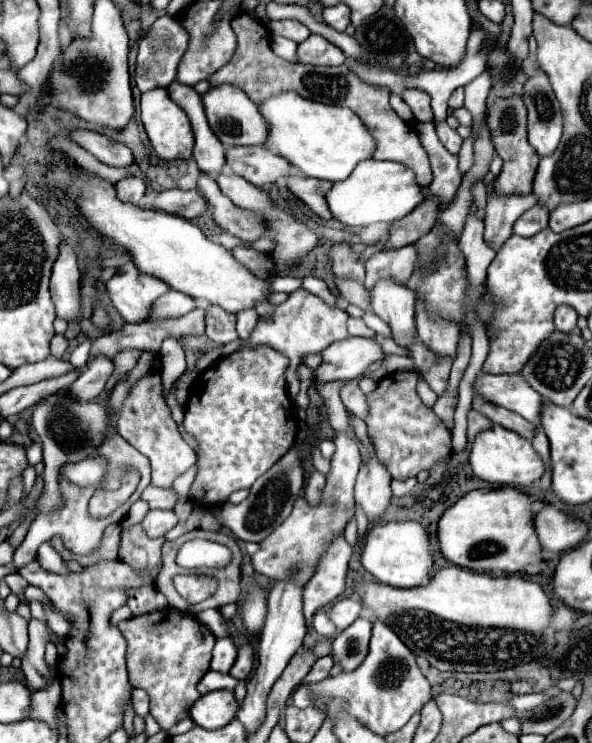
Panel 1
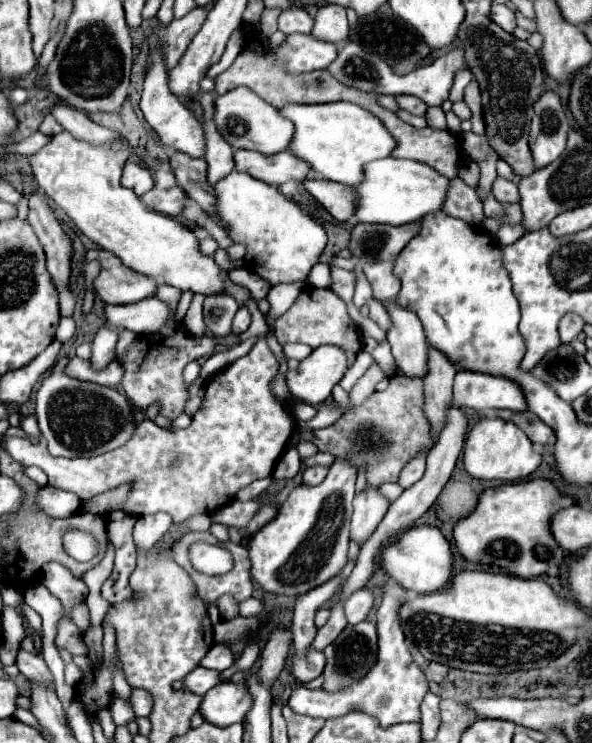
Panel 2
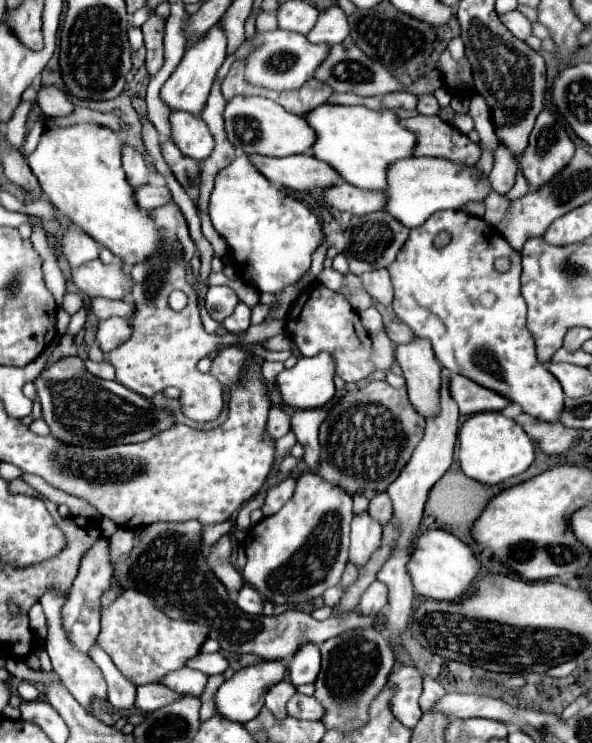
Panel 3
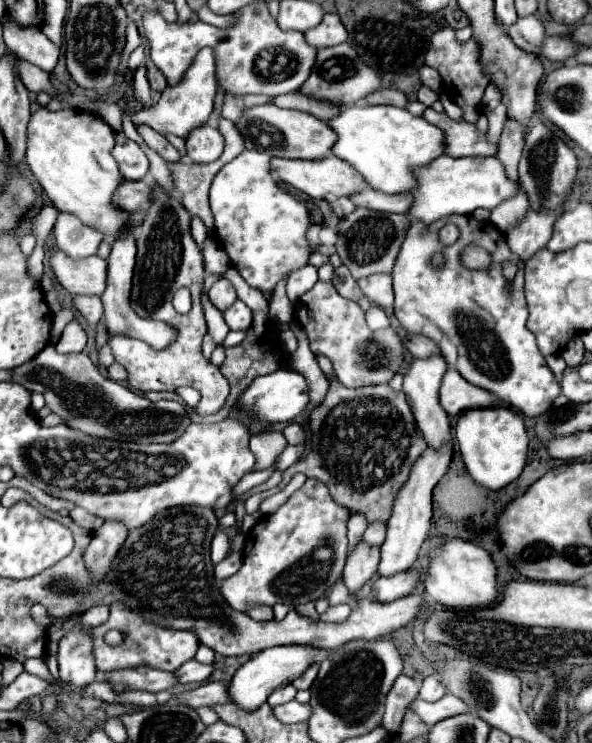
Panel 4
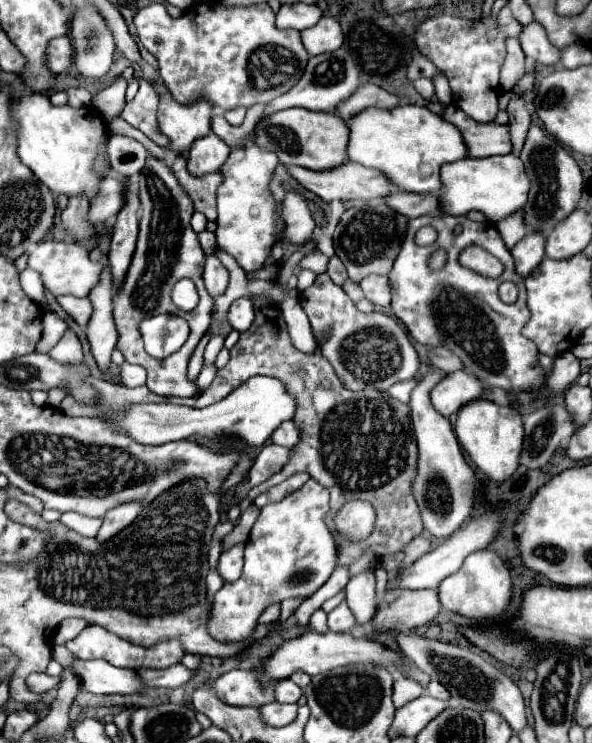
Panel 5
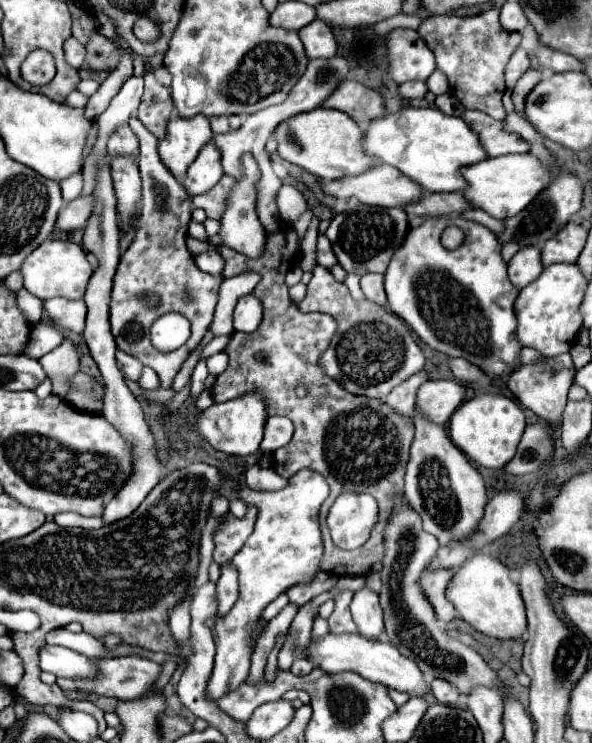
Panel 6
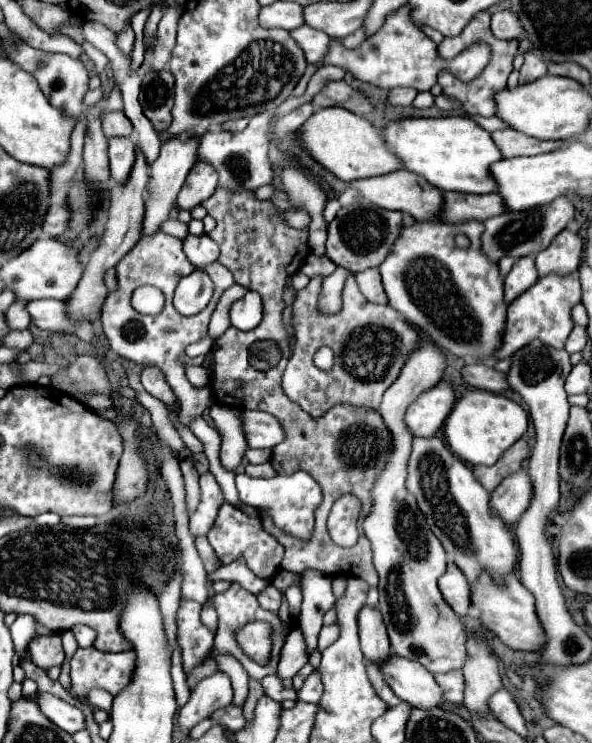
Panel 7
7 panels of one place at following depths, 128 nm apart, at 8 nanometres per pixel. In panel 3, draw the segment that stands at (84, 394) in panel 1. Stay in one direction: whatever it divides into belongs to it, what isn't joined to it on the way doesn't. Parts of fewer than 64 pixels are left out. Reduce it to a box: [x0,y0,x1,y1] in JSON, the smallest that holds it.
[96,318,132,354]

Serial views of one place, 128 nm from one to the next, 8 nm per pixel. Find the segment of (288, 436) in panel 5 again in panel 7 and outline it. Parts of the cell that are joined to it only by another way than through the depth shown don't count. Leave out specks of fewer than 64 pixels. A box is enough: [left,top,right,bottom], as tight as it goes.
[244,412,284,448]

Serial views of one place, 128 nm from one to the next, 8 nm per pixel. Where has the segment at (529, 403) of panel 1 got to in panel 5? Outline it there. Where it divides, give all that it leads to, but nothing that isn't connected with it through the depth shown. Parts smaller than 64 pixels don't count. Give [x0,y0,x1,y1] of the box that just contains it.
[430,370,484,418]

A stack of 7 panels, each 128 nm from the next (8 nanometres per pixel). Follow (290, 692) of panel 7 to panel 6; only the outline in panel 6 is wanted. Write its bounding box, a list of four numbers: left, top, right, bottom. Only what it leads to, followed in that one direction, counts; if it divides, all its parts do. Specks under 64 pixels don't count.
[264,636,285,682]

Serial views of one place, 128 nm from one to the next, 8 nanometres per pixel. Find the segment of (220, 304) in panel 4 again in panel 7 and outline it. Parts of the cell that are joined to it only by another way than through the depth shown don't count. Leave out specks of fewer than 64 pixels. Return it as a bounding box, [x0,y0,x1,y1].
[184,234,220,270]

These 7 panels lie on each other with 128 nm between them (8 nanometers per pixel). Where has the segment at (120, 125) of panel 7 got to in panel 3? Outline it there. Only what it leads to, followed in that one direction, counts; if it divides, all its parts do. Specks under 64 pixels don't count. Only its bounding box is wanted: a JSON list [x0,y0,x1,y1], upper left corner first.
[122,146,148,188]

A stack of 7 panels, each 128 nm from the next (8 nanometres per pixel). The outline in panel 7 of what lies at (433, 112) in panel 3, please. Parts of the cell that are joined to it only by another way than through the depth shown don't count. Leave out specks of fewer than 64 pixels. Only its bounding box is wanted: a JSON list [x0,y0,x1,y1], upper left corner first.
[388,88,418,106]

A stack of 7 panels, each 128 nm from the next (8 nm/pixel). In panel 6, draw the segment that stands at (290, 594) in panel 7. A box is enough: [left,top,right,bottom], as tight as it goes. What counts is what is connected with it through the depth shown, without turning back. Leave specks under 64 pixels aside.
[246,604,298,682]

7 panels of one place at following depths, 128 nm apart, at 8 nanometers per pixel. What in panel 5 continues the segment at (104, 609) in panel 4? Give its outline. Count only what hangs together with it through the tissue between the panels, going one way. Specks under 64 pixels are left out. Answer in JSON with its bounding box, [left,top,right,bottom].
[54,618,88,644]

